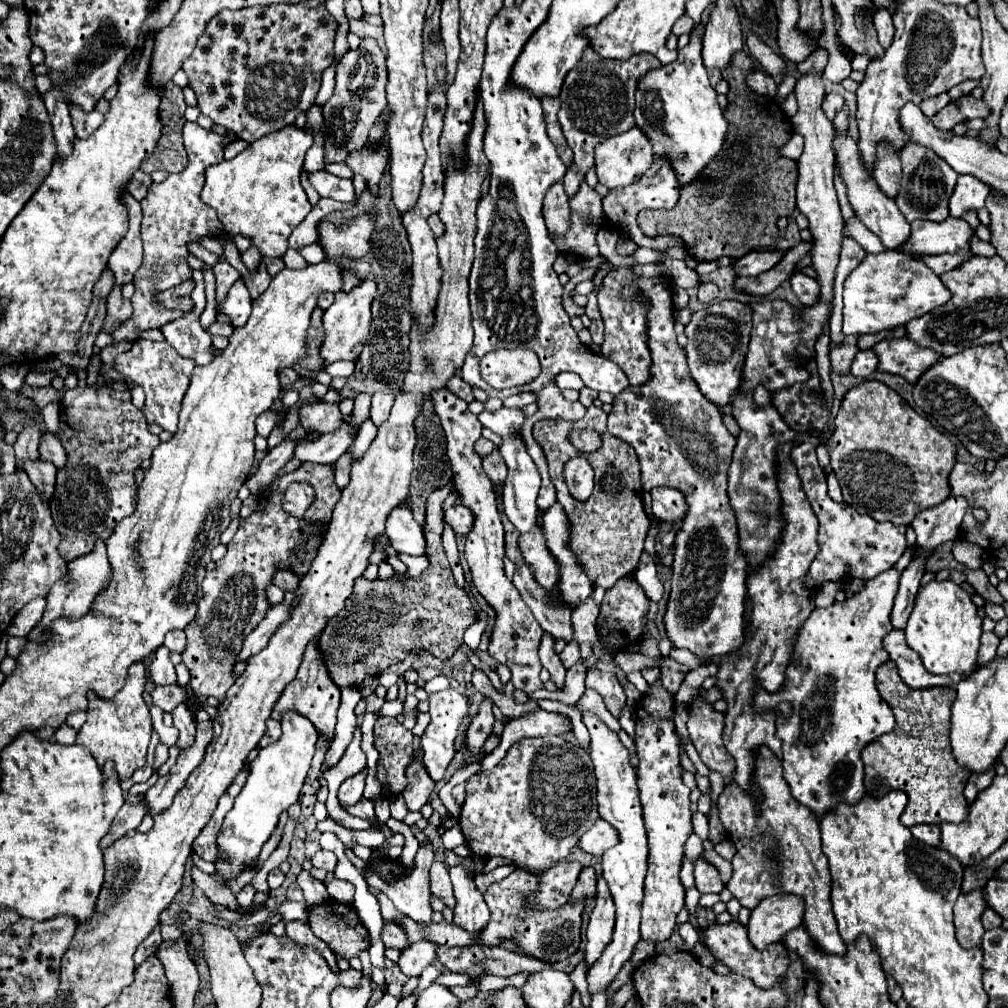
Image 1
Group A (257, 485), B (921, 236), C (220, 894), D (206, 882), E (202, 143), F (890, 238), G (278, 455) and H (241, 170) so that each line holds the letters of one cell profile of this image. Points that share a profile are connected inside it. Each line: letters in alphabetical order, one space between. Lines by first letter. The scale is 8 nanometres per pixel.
A G
B
C D
E
F
H

